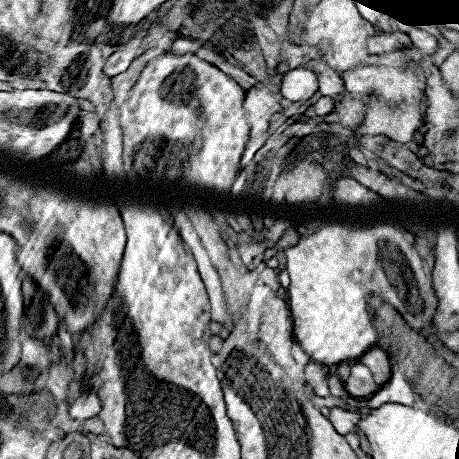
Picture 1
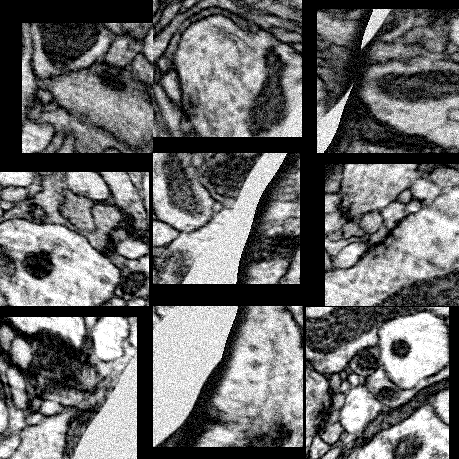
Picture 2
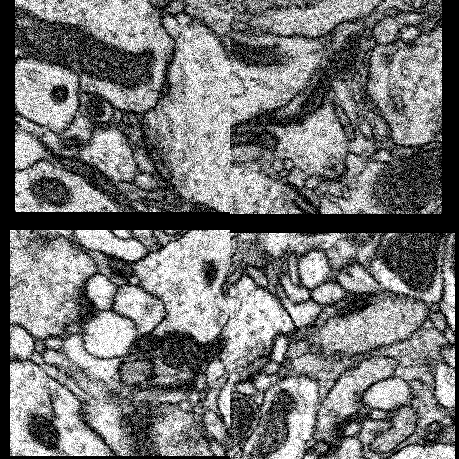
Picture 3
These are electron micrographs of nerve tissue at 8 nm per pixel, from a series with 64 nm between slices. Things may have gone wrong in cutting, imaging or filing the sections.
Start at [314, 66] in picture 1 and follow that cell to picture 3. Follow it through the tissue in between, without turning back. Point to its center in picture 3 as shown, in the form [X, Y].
[355, 280]

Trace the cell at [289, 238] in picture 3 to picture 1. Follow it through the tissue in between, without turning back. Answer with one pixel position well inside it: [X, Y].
[337, 30]

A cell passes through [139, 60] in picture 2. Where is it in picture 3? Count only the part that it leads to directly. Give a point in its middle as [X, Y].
[328, 293]

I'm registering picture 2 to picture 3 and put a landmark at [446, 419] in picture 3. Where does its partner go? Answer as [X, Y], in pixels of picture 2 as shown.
[22, 197]

